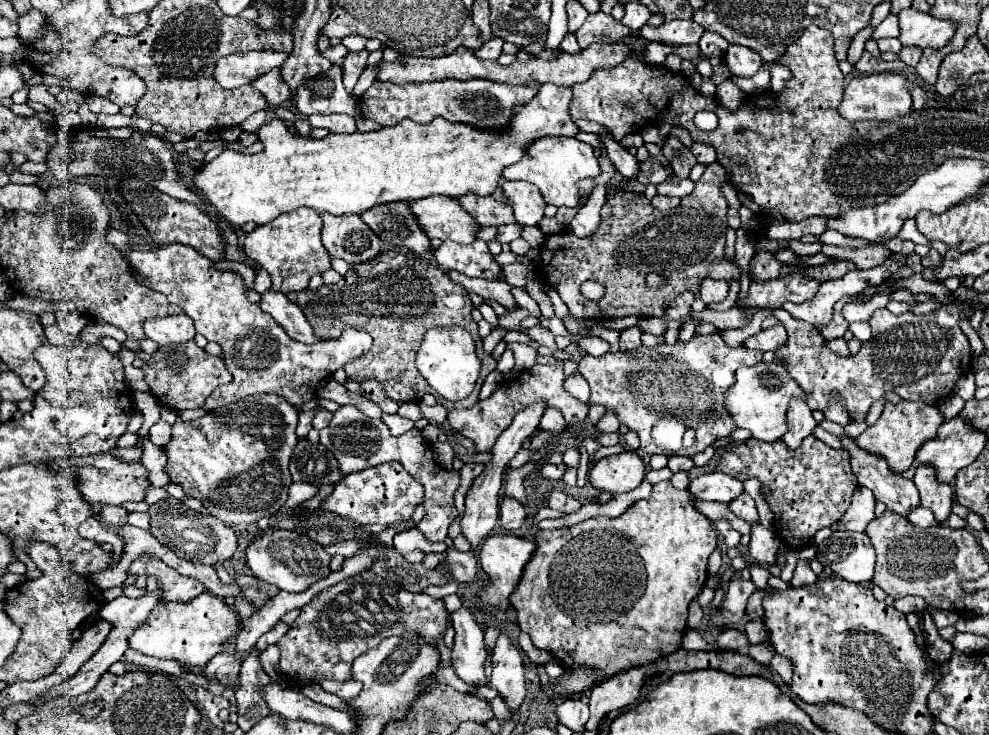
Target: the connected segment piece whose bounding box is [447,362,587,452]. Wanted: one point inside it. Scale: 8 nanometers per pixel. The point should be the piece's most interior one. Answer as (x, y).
(542, 382)

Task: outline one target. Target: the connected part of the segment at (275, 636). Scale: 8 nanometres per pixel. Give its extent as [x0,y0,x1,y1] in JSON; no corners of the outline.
[255,622,289,652]

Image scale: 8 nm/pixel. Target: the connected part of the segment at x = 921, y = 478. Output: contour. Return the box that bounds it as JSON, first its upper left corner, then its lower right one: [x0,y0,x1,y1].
[913,466,953,522]

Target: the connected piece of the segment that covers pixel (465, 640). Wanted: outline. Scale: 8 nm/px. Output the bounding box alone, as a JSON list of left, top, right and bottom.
[451,608,487,684]

